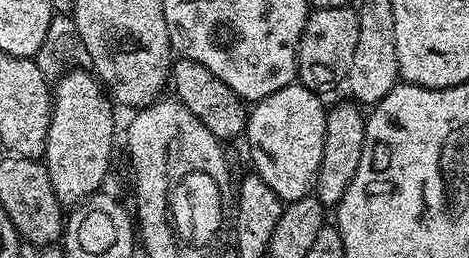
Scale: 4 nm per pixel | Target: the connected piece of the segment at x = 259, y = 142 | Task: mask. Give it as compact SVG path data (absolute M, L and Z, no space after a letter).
M292 84L281 88L281 92L273 92L273 96L265 96L260 102L250 107L247 116L245 139L251 149L251 162L254 173L258 174L284 203L301 200L314 191L317 172L321 168L321 152L325 152L325 120L328 107L323 106L324 99L313 93L302 84Z

